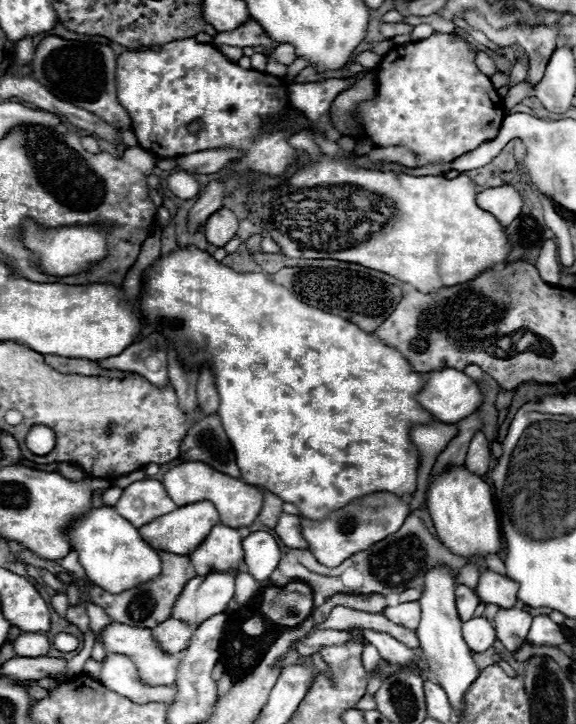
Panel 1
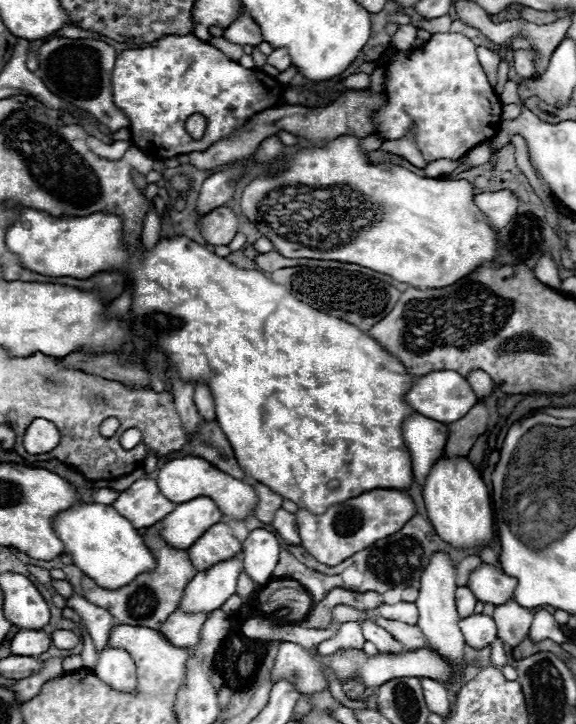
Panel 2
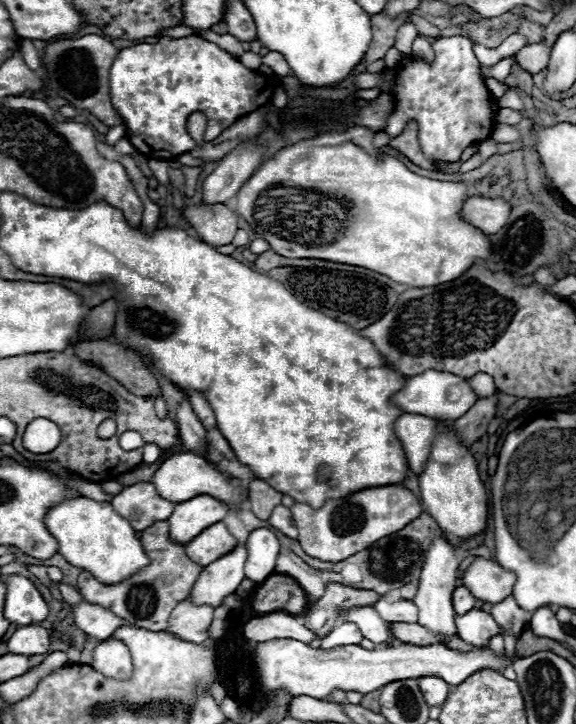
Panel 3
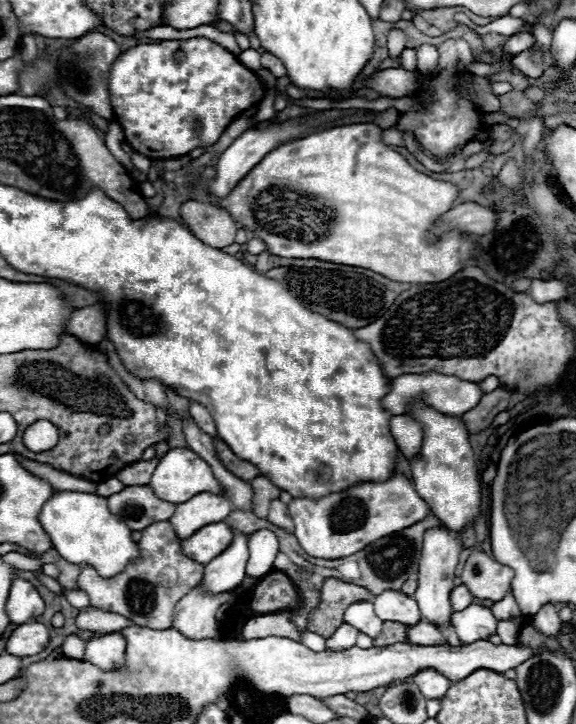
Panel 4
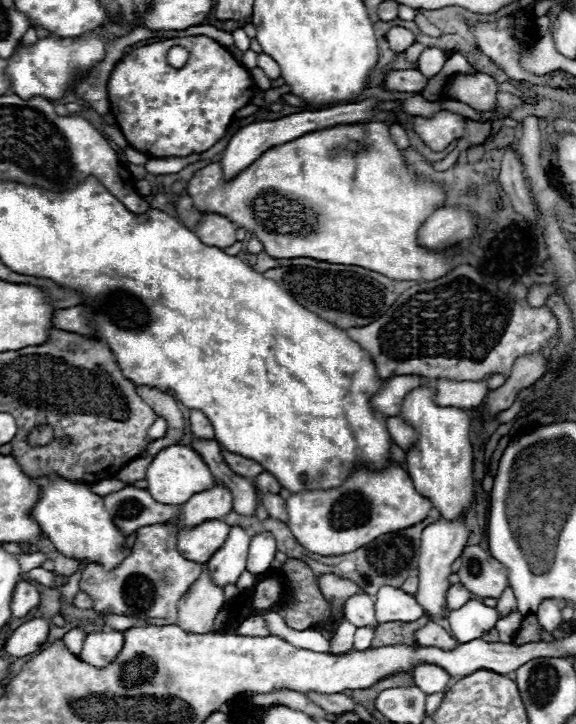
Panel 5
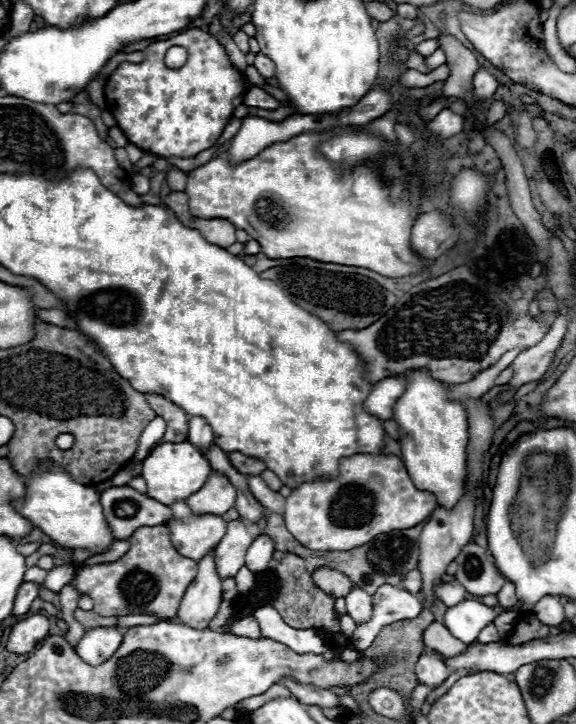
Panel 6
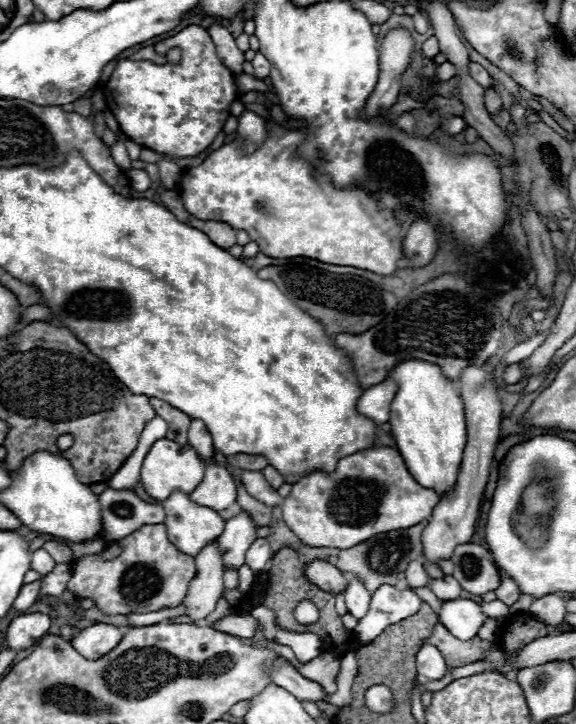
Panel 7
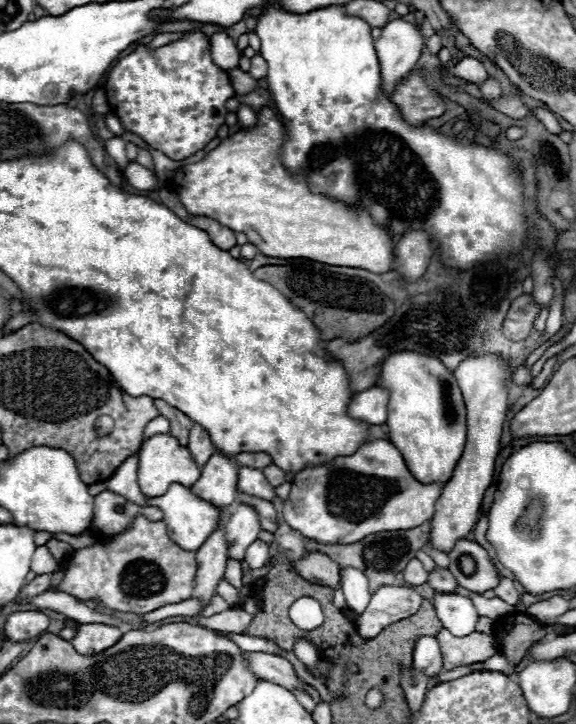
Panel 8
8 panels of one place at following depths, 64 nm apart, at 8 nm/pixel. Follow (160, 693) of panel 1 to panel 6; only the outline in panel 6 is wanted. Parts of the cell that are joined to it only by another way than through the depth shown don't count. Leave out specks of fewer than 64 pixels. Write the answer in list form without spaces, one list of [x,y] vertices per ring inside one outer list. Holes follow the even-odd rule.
[[[98,626],[92,630],[86,630],[80,642],[76,644],[76,652],[84,662],[98,664],[110,658],[118,646],[122,644],[124,634],[118,628],[108,628],[108,626]]]

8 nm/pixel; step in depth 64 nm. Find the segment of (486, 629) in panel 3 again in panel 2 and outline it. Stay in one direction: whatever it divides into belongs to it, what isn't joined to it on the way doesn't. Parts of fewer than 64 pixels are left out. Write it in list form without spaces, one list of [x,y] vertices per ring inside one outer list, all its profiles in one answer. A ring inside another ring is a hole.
[[[472,614],[468,618],[460,618],[458,626],[462,630],[466,644],[478,650],[488,646],[496,638],[496,624],[486,614]]]

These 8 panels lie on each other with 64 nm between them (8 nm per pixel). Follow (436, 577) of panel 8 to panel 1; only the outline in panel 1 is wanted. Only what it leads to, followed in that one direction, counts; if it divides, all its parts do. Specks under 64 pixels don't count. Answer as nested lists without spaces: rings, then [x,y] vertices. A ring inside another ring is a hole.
[[[462,584],[456,586],[456,608],[458,608],[458,614],[464,622],[474,616],[474,610],[478,604],[480,604],[480,598],[474,594],[472,588],[462,586]]]

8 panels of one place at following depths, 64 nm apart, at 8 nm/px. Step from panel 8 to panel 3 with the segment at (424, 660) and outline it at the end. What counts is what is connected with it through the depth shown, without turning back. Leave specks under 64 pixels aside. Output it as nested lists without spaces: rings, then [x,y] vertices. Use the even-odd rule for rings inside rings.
[[[420,676],[416,682],[418,682],[418,686],[420,686],[420,690],[422,690],[428,704],[436,704],[436,706],[444,704],[444,700],[450,692],[448,682],[444,682],[438,676]]]

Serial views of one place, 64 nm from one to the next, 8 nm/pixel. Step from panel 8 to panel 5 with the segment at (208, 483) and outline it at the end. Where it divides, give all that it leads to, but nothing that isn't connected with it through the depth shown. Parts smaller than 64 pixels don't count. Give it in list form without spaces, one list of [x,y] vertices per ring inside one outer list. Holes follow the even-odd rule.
[[[214,482],[212,488],[202,490],[184,502],[180,510],[182,516],[174,518],[180,526],[196,526],[210,518],[224,518],[232,510],[232,492],[224,484]]]

